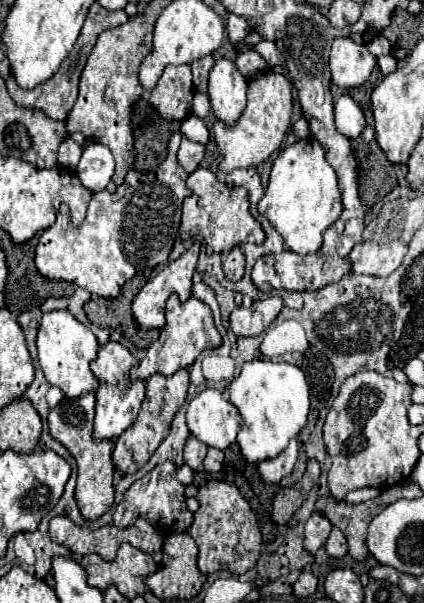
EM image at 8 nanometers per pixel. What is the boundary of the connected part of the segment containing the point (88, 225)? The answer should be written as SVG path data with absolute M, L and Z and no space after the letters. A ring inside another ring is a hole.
M174 132L170 136L168 156L156 170L152 170L148 174L140 174L136 170L130 170L126 174L126 180L118 186L118 190L114 194L108 194L108 190L94 194L88 204L86 218L78 228L72 226L68 206L62 204L58 210L56 224L42 232L40 242L36 246L38 272L48 280L72 282L72 284L88 290L94 296L116 298L120 294L120 288L124 286L124 282L130 280L136 272L142 272L146 268L150 270L150 268L164 264L172 246L174 246L176 234L178 234L182 200L190 194L190 190L186 188L188 174L182 170L182 166L176 160L180 138L182 138L180 132Z

